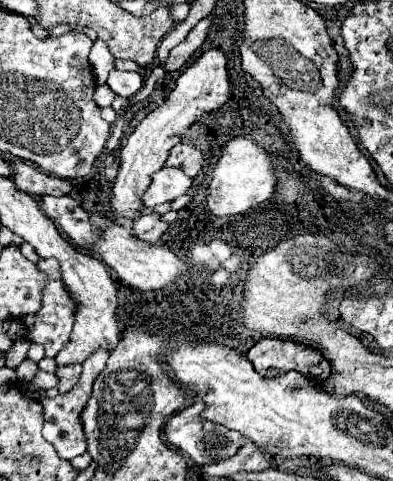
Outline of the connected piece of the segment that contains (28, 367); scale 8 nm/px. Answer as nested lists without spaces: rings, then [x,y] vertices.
[[[24,359],[22,361],[22,365],[16,369],[16,375],[18,375],[18,379],[22,381],[32,381],[32,377],[36,375],[36,371],[38,371],[38,365],[34,363],[34,361],[30,361],[30,359]]]

